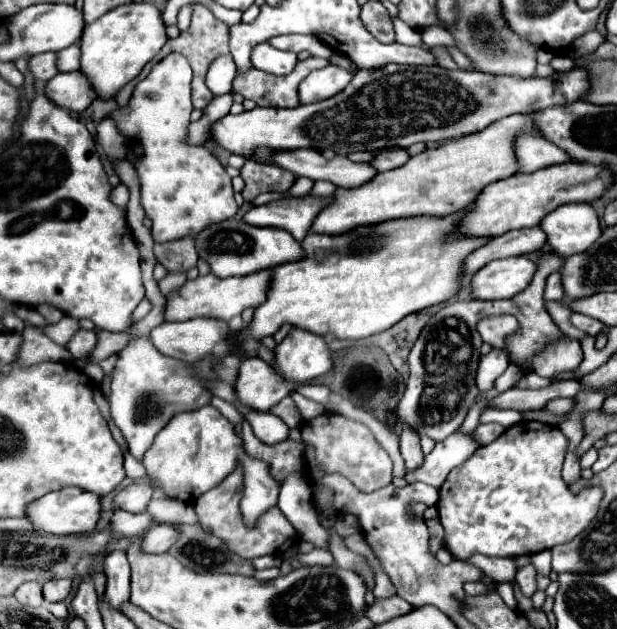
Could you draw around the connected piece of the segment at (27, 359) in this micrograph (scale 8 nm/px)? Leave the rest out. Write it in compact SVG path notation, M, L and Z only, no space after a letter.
M28 325L24 329L24 343L18 355L18 363L20 365L32 365L32 363L42 363L42 361L70 361L72 355L60 347L58 343L54 343L50 337L44 335L44 331L40 327L32 327Z

